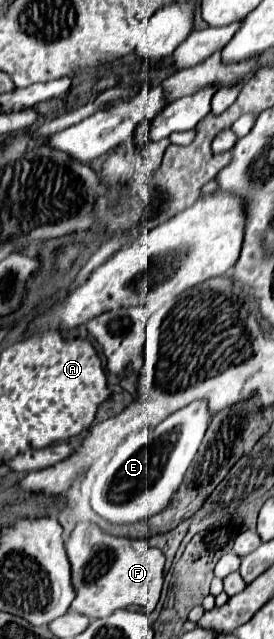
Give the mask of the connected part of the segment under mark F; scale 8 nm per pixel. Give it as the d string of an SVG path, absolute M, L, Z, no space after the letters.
M77 524L67 540L67 556L73 572L73 588L77 598L71 610L89 618L105 618L121 608L141 608L151 614L159 602L163 588L163 566L165 556L159 548L151 548L147 540L115 538L91 524Z

